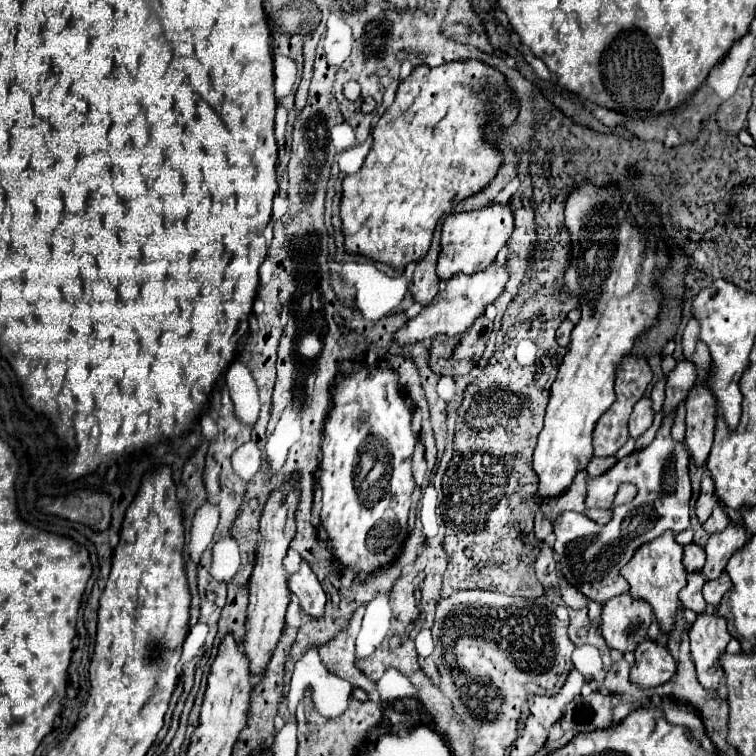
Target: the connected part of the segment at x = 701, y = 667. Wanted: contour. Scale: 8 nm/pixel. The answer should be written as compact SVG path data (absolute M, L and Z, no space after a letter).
M717 608L697 616L689 628L691 658L697 668L697 680L705 690L715 690L723 676L719 654L725 652L731 636L727 632L727 620L719 616Z

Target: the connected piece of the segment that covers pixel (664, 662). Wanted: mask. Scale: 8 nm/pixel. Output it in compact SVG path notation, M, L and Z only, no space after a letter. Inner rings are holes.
M645 638L635 650L635 664L631 666L631 680L643 688L659 686L675 674L677 662L667 646Z

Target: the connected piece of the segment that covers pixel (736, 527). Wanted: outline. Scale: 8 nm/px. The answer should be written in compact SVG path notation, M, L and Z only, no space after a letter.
M741 522L729 524L723 532L715 532L709 536L709 540L705 544L707 562L703 566L703 574L707 576L707 580L719 578L719 574L725 570L731 554L739 546L743 546L743 542L747 542L747 528Z

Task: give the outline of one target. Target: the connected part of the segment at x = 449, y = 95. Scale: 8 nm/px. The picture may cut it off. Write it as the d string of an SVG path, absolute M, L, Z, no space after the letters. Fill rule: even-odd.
M455 60L435 68L421 64L405 80L399 80L393 104L381 114L373 128L375 140L363 168L343 180L341 220L347 252L365 254L371 260L403 270L409 262L427 254L439 218L449 214L463 198L483 190L495 178L503 162L503 152L497 146L499 132L509 128L519 116L517 100L511 96L505 80L499 84L483 80L481 90L463 84L463 74L487 74L487 78L491 78L491 72L493 68L479 60Z

